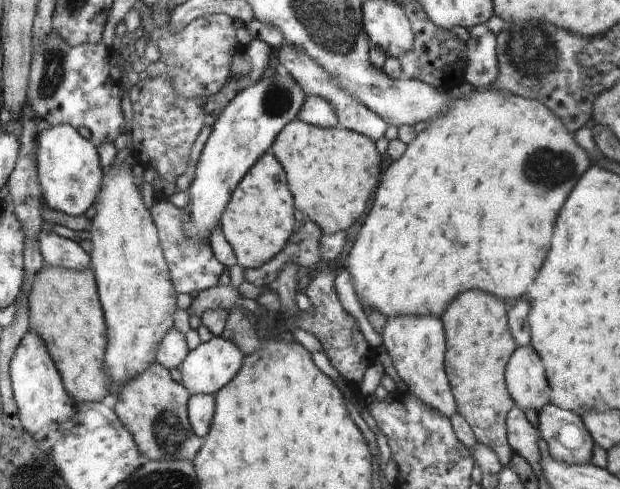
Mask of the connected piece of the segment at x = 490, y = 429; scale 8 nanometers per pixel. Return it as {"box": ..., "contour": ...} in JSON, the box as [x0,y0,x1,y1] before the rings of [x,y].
{"box":[441,290,517,467],"contour":[[[469,290],[463,296],[457,296],[449,304],[449,308],[447,308],[447,312],[443,314],[441,320],[445,324],[445,336],[447,336],[444,367],[446,368],[454,399],[456,400],[458,413],[471,426],[478,442],[488,446],[498,455],[499,462],[505,467],[509,464],[514,453],[514,450],[508,443],[506,418],[508,417],[508,412],[516,406],[516,402],[508,393],[506,364],[517,348],[515,339],[511,336],[509,326],[507,326],[507,310],[505,310],[503,302],[499,302],[491,294]]]}

